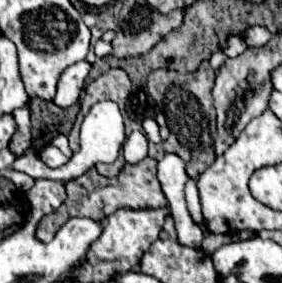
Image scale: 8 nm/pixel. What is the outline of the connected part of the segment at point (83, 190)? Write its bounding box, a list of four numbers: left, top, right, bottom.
[65,157,167,223]

